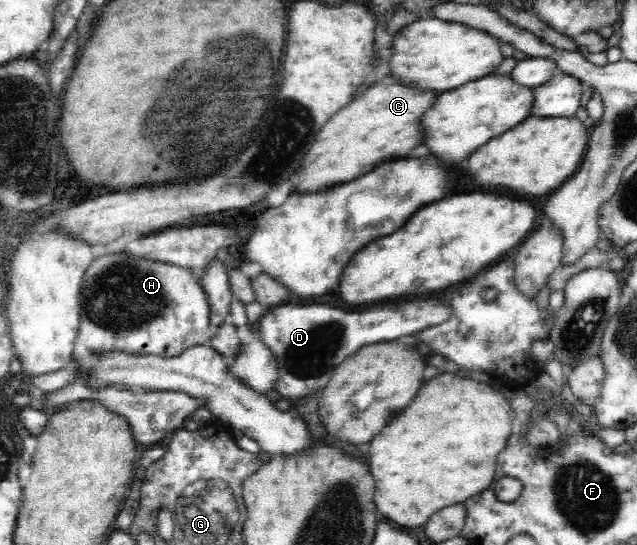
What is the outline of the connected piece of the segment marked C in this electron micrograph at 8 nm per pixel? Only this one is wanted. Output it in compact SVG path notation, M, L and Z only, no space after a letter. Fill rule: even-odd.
M390 75L380 80L373 79L366 90L355 95L354 102L324 124L316 144L304 160L304 166L292 178L294 184L290 184L290 192L313 193L336 183L354 180L374 167L408 156L414 148L422 146L422 138L426 138L426 130L422 130L418 122L422 122L422 114L430 110L439 94L428 89L412 89Z

